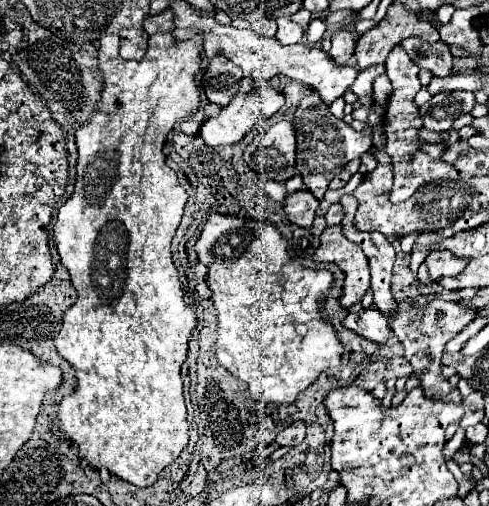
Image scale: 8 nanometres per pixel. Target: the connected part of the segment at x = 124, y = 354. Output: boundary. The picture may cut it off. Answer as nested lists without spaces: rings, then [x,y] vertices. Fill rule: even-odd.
[[[155,33],[149,39],[149,49],[145,53],[145,57],[141,61],[125,61],[119,57],[119,37],[117,35],[107,35],[99,39],[99,69],[103,71],[105,77],[105,89],[103,89],[103,97],[99,101],[99,105],[95,107],[95,113],[91,117],[91,121],[75,131],[75,139],[77,139],[77,149],[79,149],[79,163],[77,163],[77,183],[75,183],[75,193],[73,197],[59,209],[55,227],[53,227],[53,235],[57,241],[57,249],[61,255],[61,263],[65,265],[65,269],[71,275],[71,283],[77,289],[77,303],[65,311],[63,317],[63,327],[55,339],[55,347],[59,351],[61,357],[65,357],[75,373],[77,373],[77,389],[75,393],[63,397],[61,405],[59,405],[59,421],[61,421],[61,433],[71,441],[71,445],[77,447],[79,451],[79,459],[87,463],[87,467],[91,469],[99,469],[105,467],[111,475],[117,475],[119,479],[133,483],[137,487],[149,487],[157,481],[159,473],[173,463],[181,451],[185,449],[185,445],[189,443],[189,425],[187,425],[187,411],[185,411],[185,403],[183,403],[183,379],[181,379],[181,365],[187,359],[187,347],[189,347],[189,339],[191,333],[197,325],[197,317],[195,313],[191,313],[183,301],[183,291],[181,291],[181,281],[179,281],[179,273],[171,261],[171,239],[179,227],[181,215],[183,215],[183,207],[187,201],[187,193],[185,189],[179,185],[177,175],[171,167],[167,167],[165,161],[165,153],[163,153],[163,145],[167,139],[167,133],[173,129],[173,125],[189,115],[197,113],[199,107],[199,91],[195,87],[195,73],[199,71],[201,65],[201,49],[203,49],[203,41],[201,35],[189,39],[189,41],[175,41],[171,33]]]

